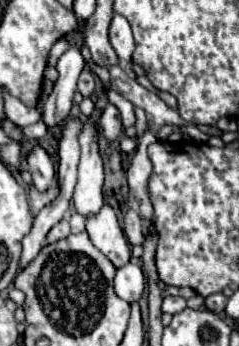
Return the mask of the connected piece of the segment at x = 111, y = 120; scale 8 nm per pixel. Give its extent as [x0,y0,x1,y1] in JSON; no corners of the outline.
[98,105,122,141]

